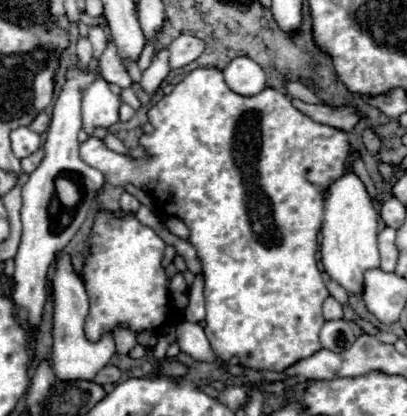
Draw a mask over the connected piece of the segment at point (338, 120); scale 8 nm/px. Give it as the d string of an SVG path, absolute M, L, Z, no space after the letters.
M292 98L294 108L298 108L302 114L310 116L312 120L320 122L320 124L328 124L334 128L344 128L346 132L350 132L354 128L354 124L358 122L358 116L354 112L354 108L334 108L334 106L316 106L316 104L306 104L302 100Z

